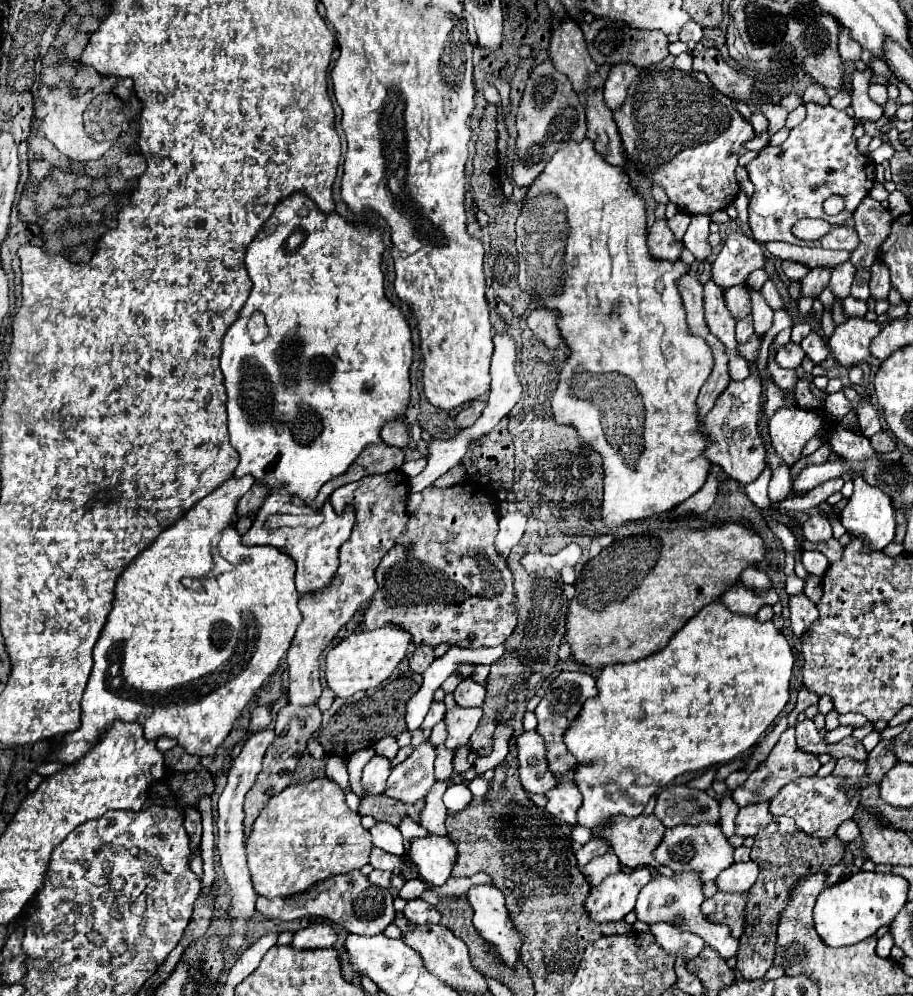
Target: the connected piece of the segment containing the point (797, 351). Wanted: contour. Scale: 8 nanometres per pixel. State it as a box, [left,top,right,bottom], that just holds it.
[775,342,805,368]

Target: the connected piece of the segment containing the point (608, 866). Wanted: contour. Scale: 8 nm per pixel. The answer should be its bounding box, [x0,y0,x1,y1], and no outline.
[583,852,620,886]

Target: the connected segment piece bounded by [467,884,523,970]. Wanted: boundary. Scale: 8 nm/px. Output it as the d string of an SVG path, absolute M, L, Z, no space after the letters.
M487 884L471 888L467 900L475 910L473 926L487 942L491 942L497 948L507 968L515 970L517 960L521 958L523 936L515 928L511 914L505 908L503 894L493 884Z

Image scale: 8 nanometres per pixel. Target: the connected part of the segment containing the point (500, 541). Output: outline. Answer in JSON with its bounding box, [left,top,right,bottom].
[495,512,527,560]

